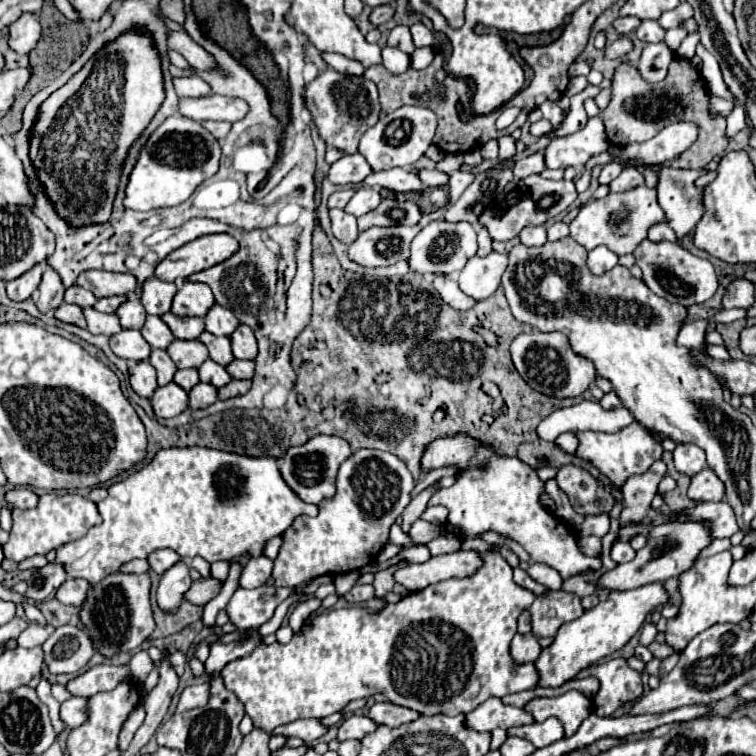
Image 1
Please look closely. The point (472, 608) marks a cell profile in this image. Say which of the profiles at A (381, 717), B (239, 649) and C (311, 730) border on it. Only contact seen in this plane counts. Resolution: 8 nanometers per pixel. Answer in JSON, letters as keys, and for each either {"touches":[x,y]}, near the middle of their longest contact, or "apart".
{"A":{"touches":[405,707]},"B":{"touches":[239,658]},"C":{"touches":[295,720]}}

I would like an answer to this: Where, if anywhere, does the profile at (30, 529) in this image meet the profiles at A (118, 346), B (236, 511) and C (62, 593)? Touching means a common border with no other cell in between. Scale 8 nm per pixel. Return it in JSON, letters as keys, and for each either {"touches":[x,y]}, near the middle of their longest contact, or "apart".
{"A":"apart","B":{"touches":[88,531]},"C":"apart"}

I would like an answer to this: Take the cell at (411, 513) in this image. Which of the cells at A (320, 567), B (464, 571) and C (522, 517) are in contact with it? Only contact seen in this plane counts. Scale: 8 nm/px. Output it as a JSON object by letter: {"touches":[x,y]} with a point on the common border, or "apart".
{"A":{"touches":[405,506]},"B":"apart","C":{"touches":[431,496]}}

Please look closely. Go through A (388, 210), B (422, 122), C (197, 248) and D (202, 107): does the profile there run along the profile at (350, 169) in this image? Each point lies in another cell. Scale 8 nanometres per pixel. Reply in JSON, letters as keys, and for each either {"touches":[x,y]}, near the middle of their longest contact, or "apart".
{"A":"apart","B":{"touches":[366,161]},"C":"apart","D":"apart"}

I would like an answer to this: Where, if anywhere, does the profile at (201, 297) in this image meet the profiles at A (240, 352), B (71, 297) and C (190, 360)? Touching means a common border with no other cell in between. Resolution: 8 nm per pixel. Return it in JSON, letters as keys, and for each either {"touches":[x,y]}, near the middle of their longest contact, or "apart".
{"A":"apart","B":"apart","C":"apart"}

